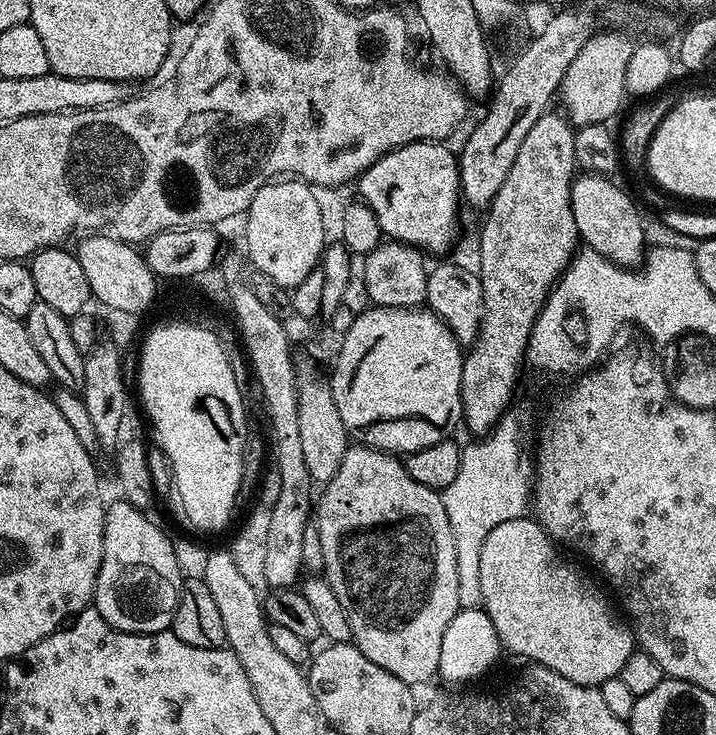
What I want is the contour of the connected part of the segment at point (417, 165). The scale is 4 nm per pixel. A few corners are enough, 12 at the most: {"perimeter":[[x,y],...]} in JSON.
{"perimeter":[[444,142],[387,152],[358,177],[387,239],[444,252],[460,165]]}

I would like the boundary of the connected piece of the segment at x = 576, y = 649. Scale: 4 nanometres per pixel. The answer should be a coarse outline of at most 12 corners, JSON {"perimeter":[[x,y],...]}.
{"perimeter":[[535,518],[478,558],[501,645],[570,682],[615,681],[637,647]]}

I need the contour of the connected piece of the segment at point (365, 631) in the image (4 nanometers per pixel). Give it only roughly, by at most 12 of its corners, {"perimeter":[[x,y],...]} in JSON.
{"perimeter":[[348,447],[314,504],[351,643],[419,686],[461,609],[437,489]]}

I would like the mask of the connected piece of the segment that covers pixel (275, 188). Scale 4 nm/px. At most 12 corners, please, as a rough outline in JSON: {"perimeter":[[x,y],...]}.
{"perimeter":[[273,179],[243,221],[251,267],[289,290],[324,255],[313,185]]}

